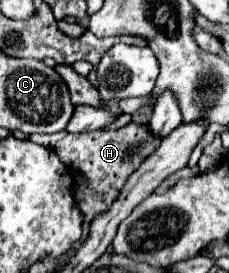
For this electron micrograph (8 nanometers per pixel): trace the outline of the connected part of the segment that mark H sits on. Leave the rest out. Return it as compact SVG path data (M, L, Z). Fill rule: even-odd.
M128 123L120 129L96 129L96 131L82 131L82 133L68 133L64 139L60 139L54 147L58 153L60 161L82 171L84 177L88 177L88 187L90 187L90 197L92 201L84 201L84 185L74 189L74 197L78 197L78 205L84 213L84 233L82 239L88 237L90 223L94 221L96 215L108 211L112 203L118 199L124 183L128 177L140 167L140 163L152 155L160 145L160 139L150 133L148 125L136 125Z

